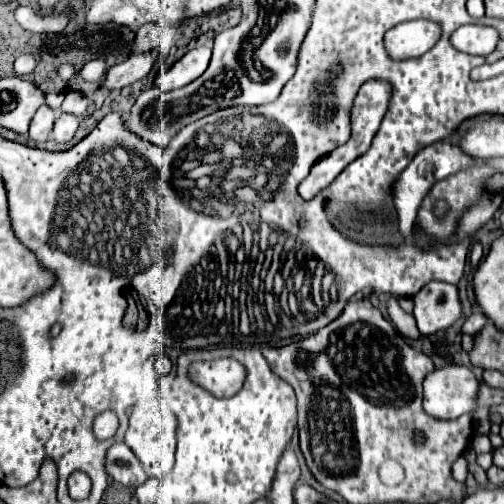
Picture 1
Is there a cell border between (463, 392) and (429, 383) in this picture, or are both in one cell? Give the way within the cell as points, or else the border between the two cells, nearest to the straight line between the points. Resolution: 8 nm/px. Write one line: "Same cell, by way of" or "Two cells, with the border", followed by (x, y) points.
Same cell, by way of (449, 391)

